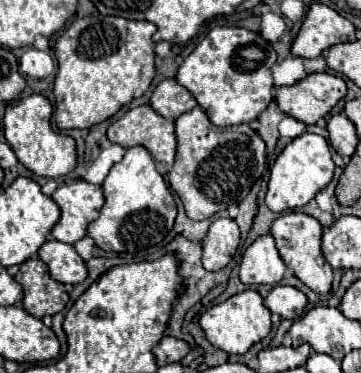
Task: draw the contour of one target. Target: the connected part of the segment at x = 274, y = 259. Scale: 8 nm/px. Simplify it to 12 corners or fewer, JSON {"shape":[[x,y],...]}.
{"shape":[[264,235],[244,253],[240,281],[278,285],[286,265]]}

